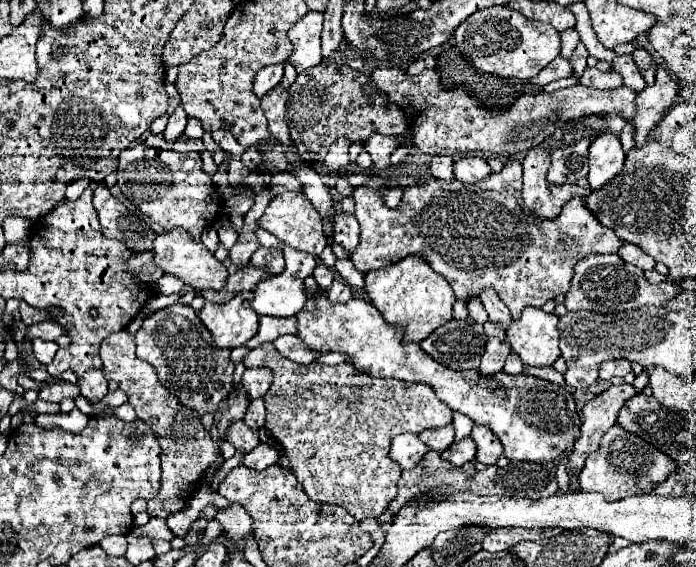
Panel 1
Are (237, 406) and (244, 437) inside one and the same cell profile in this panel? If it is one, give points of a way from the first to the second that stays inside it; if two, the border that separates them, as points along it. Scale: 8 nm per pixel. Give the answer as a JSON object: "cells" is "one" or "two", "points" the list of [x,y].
{"cells":"two","points":[[225,439],[224,432],[227,431],[227,427],[231,425],[232,420],[243,419]]}

